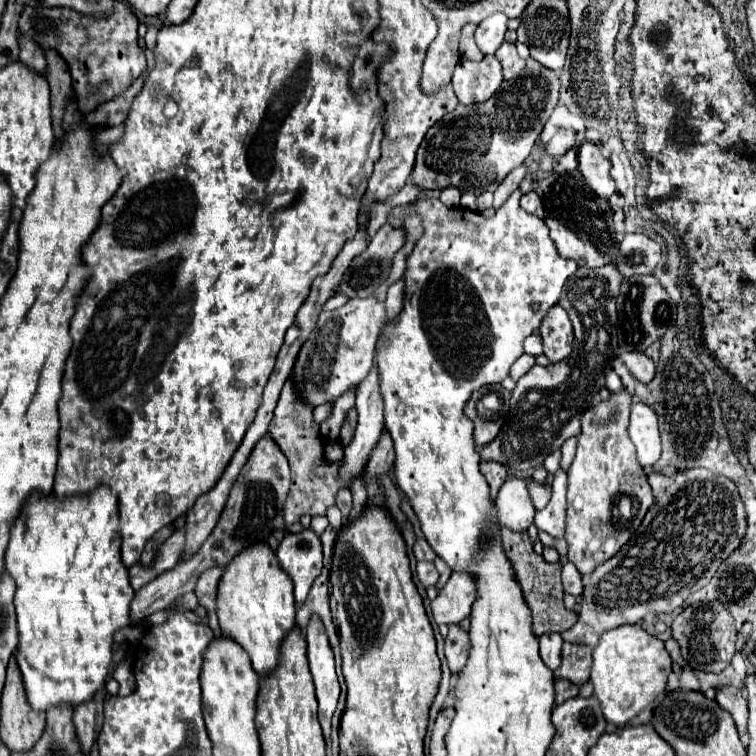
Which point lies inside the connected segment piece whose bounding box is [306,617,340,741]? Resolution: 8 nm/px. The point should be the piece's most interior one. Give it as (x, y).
(320, 656)

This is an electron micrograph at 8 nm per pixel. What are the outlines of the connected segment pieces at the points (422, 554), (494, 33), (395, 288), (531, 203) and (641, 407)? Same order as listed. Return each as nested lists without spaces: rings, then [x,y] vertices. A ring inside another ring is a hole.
[[[424,537],[416,539],[416,543],[414,543],[414,555],[416,555],[418,561],[434,561],[434,557],[436,557],[436,553],[432,551],[432,547],[428,545],[428,541]]]
[[[494,13],[478,23],[476,27],[476,43],[484,55],[494,55],[498,47],[504,43],[508,17],[504,13]]]
[[[402,279],[398,283],[394,283],[390,289],[388,289],[388,299],[386,299],[386,311],[390,317],[394,317],[398,311],[400,311],[400,305],[402,305]]]
[[[526,193],[526,195],[522,195],[520,207],[522,207],[524,211],[540,217],[540,219],[544,217],[544,207],[542,207],[542,201],[540,201],[540,197],[538,197],[536,193]]]
[[[640,401],[632,403],[628,433],[636,447],[638,463],[642,467],[654,465],[660,459],[660,433],[658,433],[656,413],[648,409],[648,405]]]

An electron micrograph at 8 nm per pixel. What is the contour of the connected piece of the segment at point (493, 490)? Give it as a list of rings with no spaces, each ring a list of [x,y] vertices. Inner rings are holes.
[[[482,461],[480,471],[490,485],[490,499],[494,501],[496,495],[498,495],[498,489],[506,481],[506,465],[500,465],[500,463],[494,463],[494,461]]]

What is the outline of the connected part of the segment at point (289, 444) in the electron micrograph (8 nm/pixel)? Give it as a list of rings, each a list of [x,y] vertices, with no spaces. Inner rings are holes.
[[[284,385],[278,405],[274,409],[274,419],[268,427],[268,437],[286,455],[292,469],[292,485],[284,505],[284,519],[292,525],[298,523],[302,515],[326,515],[326,509],[336,503],[336,493],[340,481],[336,481],[336,465],[324,461],[324,437],[320,437],[318,427],[312,423],[312,409],[296,405],[292,401],[292,385]]]

